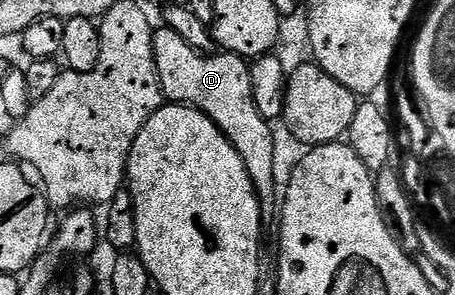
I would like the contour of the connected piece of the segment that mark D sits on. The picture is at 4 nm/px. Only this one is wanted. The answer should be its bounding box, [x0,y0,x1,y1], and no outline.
[153,29,278,201]

